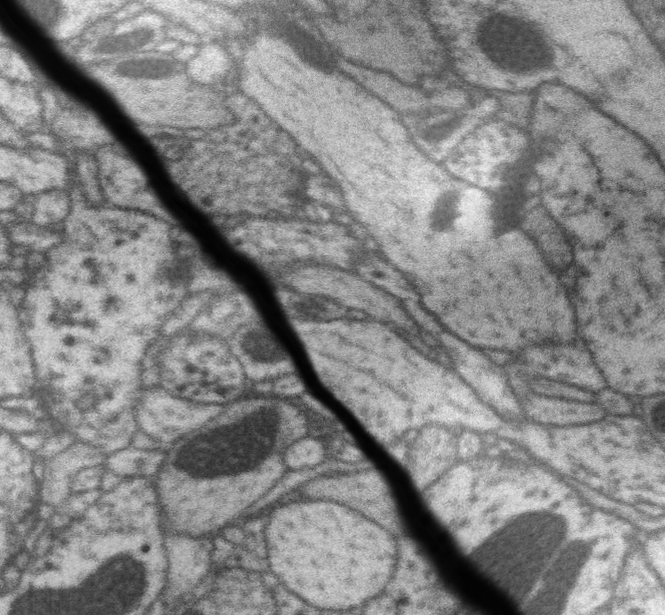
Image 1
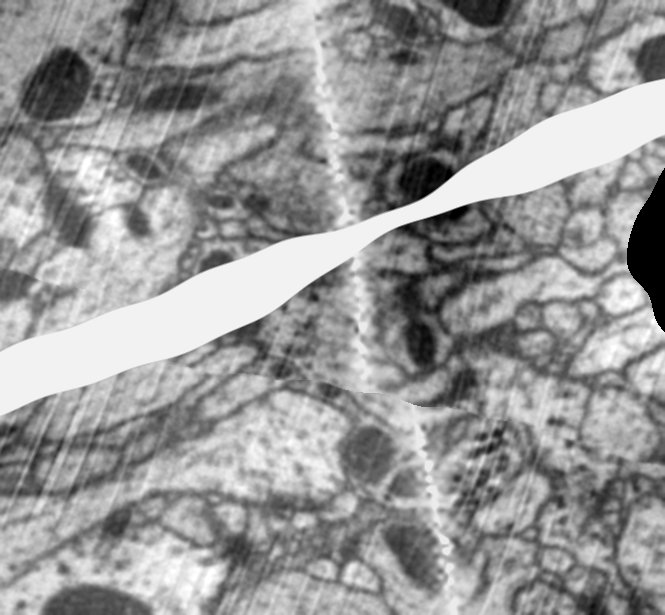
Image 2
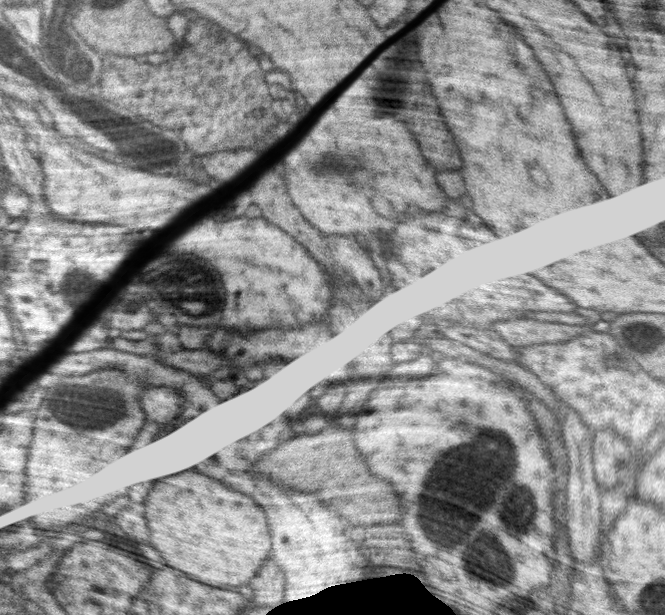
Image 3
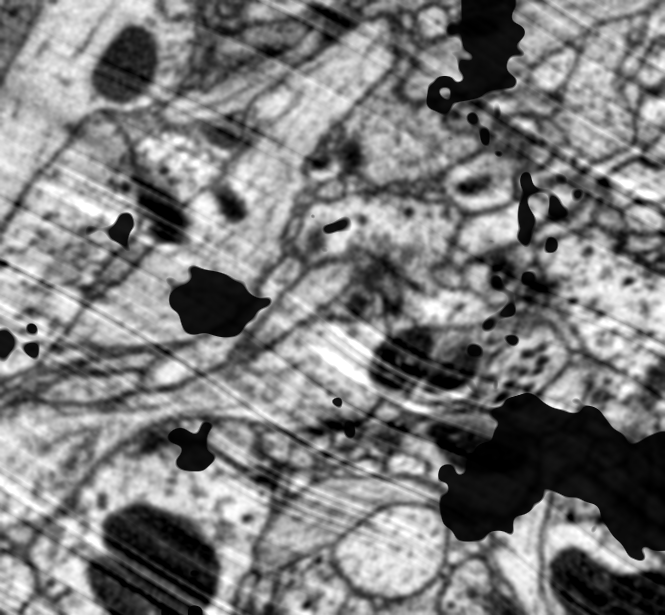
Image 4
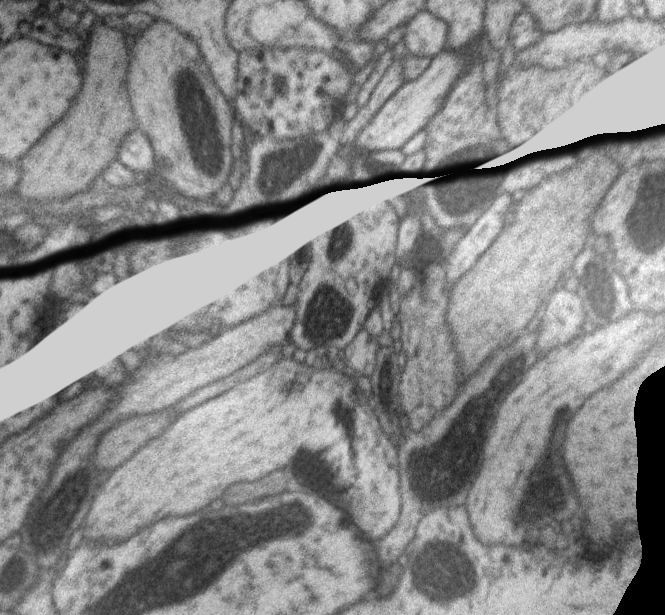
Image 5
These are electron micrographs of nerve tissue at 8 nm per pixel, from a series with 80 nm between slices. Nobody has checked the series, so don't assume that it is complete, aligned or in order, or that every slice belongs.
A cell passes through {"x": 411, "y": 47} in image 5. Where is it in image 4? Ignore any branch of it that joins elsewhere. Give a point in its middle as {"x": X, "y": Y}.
{"x": 649, "y": 219}

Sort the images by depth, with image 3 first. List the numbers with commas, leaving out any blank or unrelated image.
3, 1, 4, 2, 5

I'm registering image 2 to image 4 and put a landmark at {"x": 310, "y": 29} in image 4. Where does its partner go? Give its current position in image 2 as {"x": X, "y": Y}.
{"x": 235, "y": 70}

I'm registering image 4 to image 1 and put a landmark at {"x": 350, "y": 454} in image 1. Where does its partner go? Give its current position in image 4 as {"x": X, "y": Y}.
{"x": 369, "y": 465}

